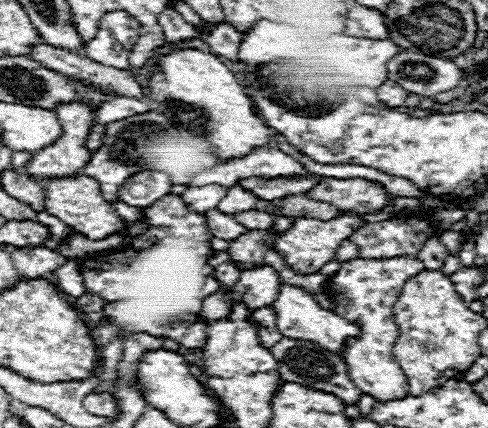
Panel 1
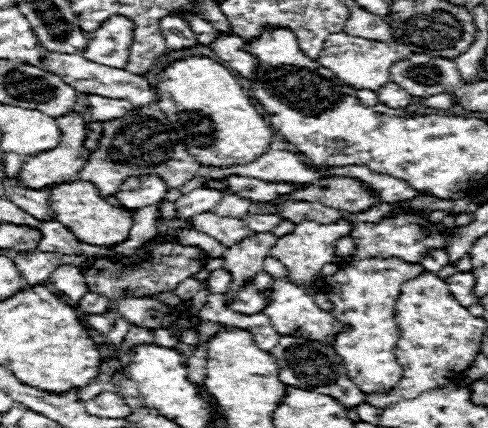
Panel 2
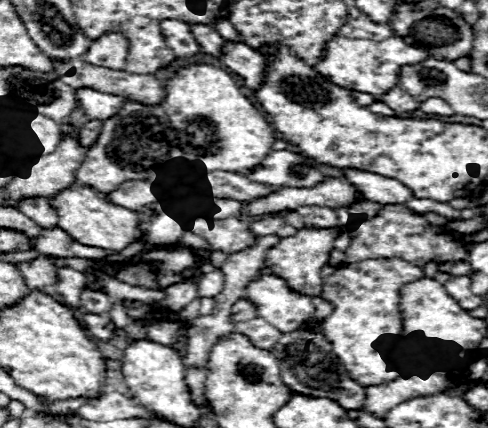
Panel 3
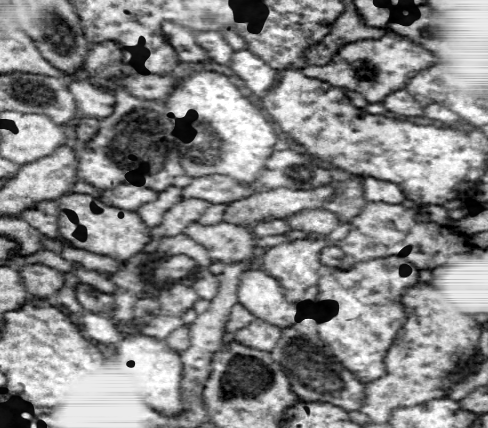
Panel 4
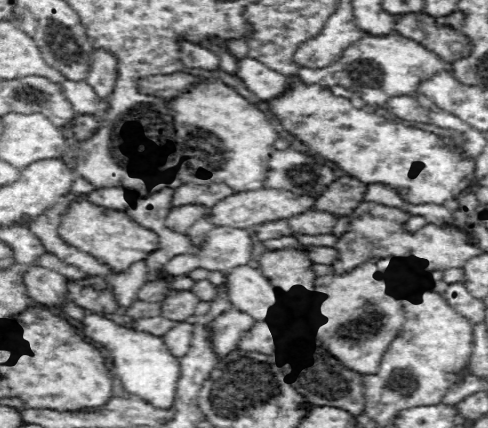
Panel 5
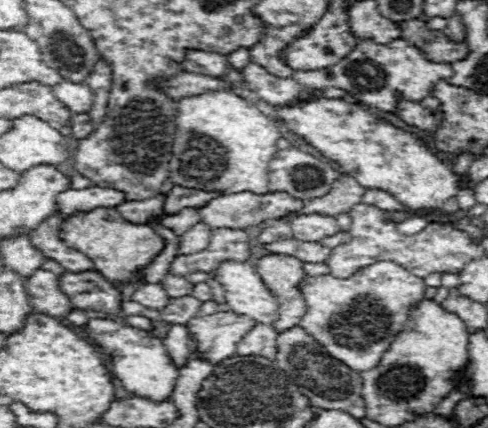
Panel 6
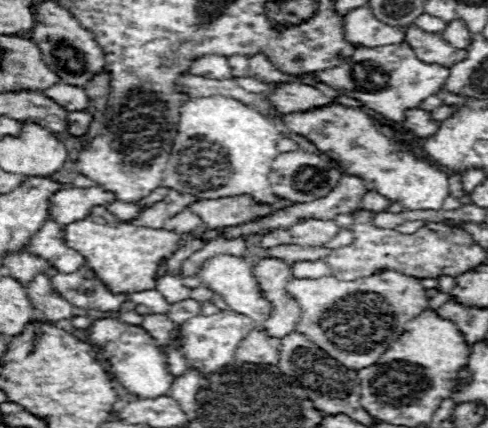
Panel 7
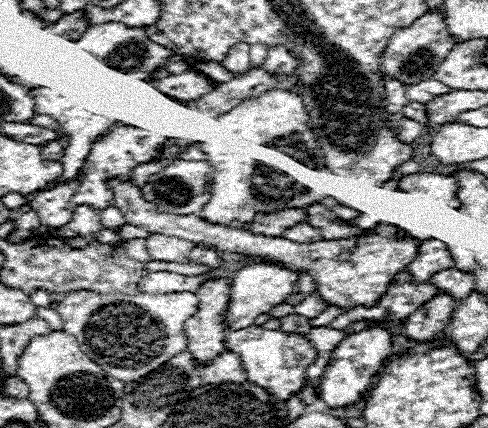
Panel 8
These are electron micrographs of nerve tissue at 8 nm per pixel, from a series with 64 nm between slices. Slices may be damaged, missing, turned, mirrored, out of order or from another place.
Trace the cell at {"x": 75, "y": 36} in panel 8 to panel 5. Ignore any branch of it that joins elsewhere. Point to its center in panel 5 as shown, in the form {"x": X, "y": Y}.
{"x": 450, "y": 45}

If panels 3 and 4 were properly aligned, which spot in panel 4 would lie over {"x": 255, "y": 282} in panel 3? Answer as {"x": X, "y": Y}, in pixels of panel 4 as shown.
{"x": 255, "y": 282}

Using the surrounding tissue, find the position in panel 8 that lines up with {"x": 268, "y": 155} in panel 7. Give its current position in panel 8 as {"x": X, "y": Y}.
{"x": 216, "y": 162}

